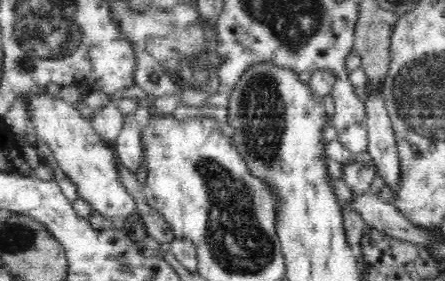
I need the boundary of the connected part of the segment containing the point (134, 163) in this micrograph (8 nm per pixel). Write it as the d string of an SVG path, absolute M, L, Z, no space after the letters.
M133 114L124 117L121 132L112 145L119 164L136 176L139 164L143 160L143 145L140 144L138 124L132 117Z

